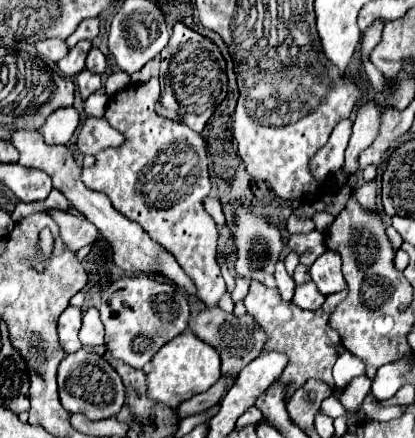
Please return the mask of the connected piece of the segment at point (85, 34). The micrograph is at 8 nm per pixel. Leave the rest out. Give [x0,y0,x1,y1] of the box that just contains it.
[66,19,100,49]

